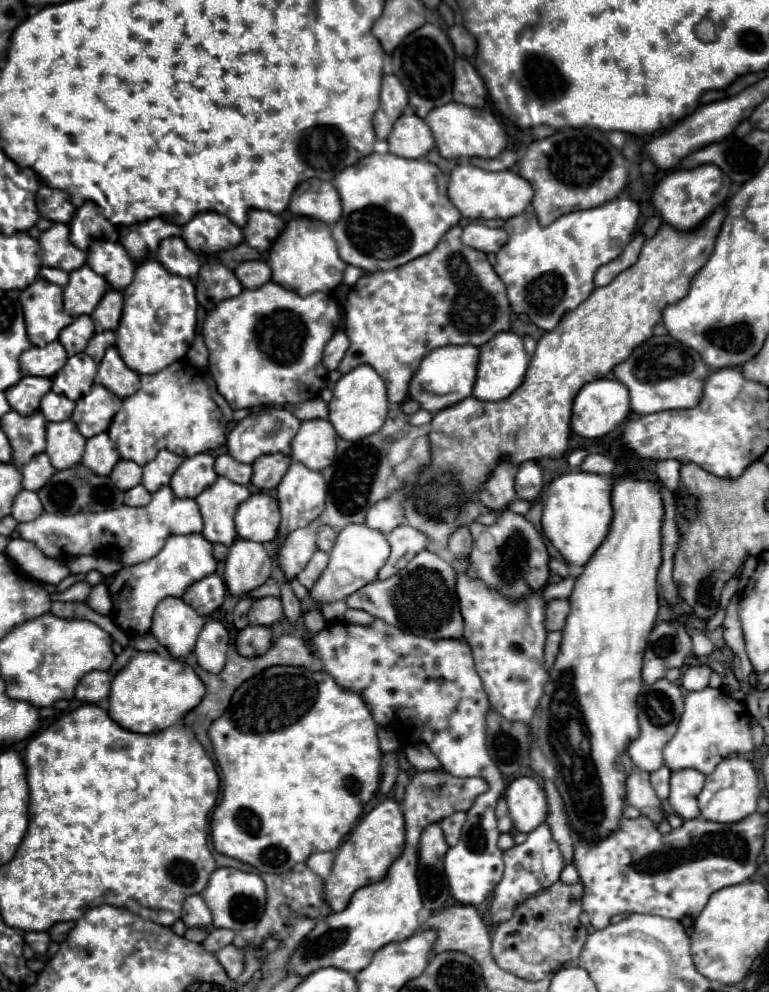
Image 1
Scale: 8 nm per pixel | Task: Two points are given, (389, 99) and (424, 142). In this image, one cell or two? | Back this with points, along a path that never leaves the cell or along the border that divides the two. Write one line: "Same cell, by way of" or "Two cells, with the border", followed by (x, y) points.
Two cells, with the border (385, 143), (396, 120), (408, 109)

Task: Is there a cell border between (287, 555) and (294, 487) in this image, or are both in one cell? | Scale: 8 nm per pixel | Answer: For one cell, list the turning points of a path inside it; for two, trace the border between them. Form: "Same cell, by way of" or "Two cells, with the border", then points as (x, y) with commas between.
Two cells, with the border (281, 541), (286, 539), (290, 532), (319, 522)

